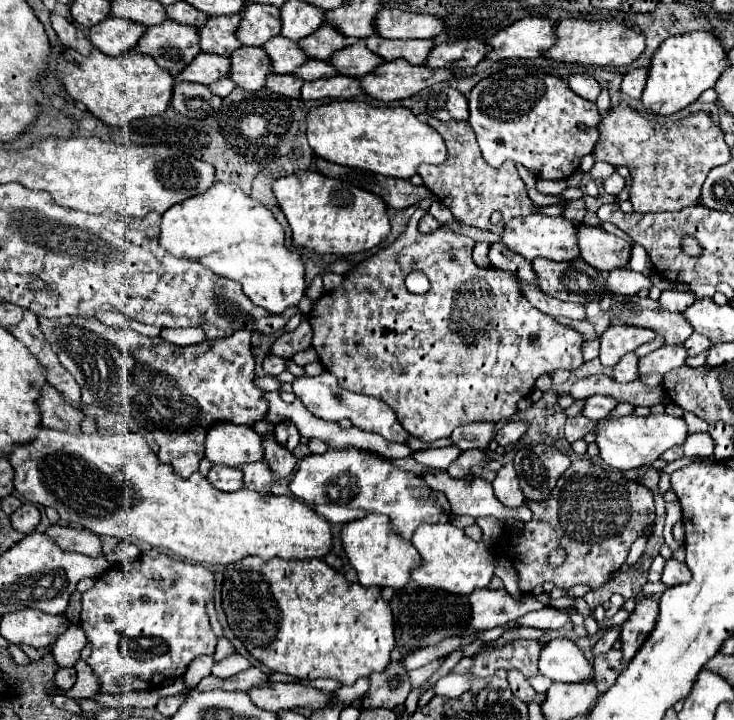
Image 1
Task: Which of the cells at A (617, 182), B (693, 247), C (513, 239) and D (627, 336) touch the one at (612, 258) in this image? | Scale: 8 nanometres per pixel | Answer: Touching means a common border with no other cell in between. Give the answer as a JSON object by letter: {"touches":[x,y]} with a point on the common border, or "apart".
{"A":"apart","B":"apart","C":{"touches":[578,243]},"D":"apart"}

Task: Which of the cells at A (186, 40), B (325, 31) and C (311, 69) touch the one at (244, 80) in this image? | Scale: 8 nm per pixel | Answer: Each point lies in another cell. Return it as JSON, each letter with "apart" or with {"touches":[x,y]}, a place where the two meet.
{"A":"apart","B":"apart","C":"apart"}

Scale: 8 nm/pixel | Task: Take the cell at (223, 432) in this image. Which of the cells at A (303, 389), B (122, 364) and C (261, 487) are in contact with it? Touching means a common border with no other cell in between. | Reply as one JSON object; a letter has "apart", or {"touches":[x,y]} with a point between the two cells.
{"A":"apart","B":{"touches":[217,423]},"C":{"touches":[250,463]}}

